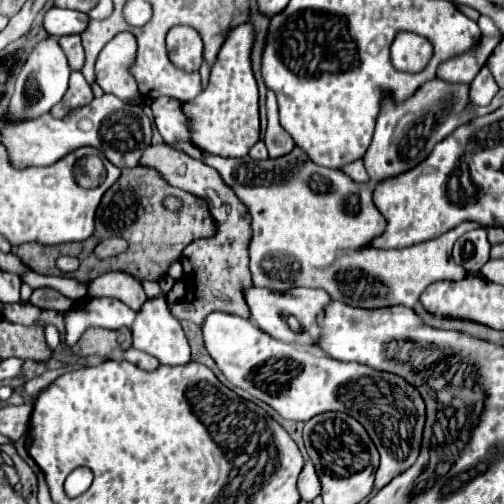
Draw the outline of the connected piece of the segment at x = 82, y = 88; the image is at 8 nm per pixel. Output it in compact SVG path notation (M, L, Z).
M71 72L71 80L69 80L69 90L65 92L63 100L53 106L51 114L55 118L63 118L65 114L69 114L73 108L79 108L79 106L85 106L93 100L93 92L91 92L91 86L87 84L87 80L83 78L81 72Z

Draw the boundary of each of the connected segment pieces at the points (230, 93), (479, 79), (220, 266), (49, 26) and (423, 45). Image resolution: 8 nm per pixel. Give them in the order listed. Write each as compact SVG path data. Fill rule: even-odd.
M241 24L233 28L233 32L229 32L229 36L225 38L225 44L219 48L217 62L213 62L211 66L207 88L191 102L181 104L181 110L189 120L187 126L191 130L191 140L205 152L239 158L245 156L249 148L259 140L259 94L249 60L251 46L251 24Z
M487 66L481 68L481 72L475 76L475 80L471 82L471 90L469 90L469 98L479 104L479 106L489 106L489 102L493 100L493 96L497 94L497 82L493 80L493 74L489 72Z
M165 144L149 146L139 166L149 166L157 170L167 184L181 188L189 194L195 194L197 198L203 198L209 206L209 212L213 216L213 222L217 224L217 234L213 238L201 238L193 240L185 252L181 254L183 264L183 280L185 280L185 296L171 306L171 314L177 320L191 320L195 324L201 324L209 312L221 310L229 312L241 318L249 318L249 308L243 298L243 290L251 288L251 272L249 272L249 238L251 238L251 218L247 208L241 204L241 200L235 196L231 188L221 180L219 172L215 168L209 168L201 160L193 160L183 152L177 152Z
M51 8L43 18L43 26L51 36L65 36L65 34L81 34L89 24L89 16L77 10L63 10Z
M399 32L391 46L393 66L403 72L421 72L431 56L433 48L429 40L411 32Z

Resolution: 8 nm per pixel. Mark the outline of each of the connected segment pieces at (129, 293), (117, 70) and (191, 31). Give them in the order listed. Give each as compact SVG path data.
M107 272L89 284L89 296L111 296L125 302L129 308L139 310L147 300L143 286L125 272Z
M121 32L101 50L95 64L97 84L121 100L133 100L139 96L137 82L129 74L129 64L137 52L137 41L130 32Z
M173 26L167 32L167 50L171 62L185 70L193 72L201 66L201 54L203 54L203 42L195 28L189 26Z

